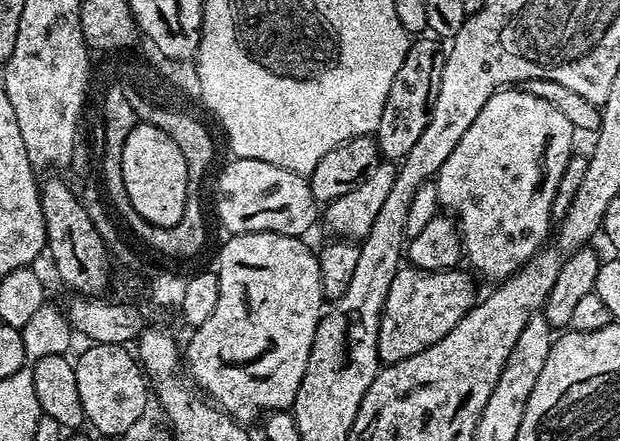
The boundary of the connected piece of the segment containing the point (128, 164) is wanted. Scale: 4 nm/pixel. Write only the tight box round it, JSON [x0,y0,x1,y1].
[122,123,191,226]

